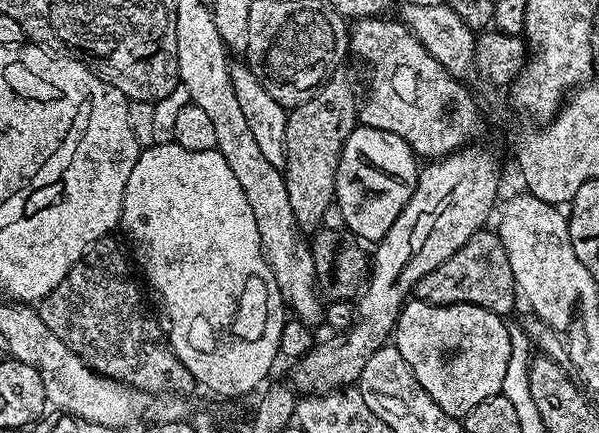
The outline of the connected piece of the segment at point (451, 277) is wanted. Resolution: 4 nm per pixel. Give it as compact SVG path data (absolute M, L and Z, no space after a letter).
M487 227L480 229L471 236L469 243L465 243L465 247L461 247L461 251L453 251L441 267L433 267L433 271L415 285L414 300L434 305L476 305L507 315L515 305L515 297L517 301L515 280L509 267L509 255L498 232L491 230L490 233L489 230Z

